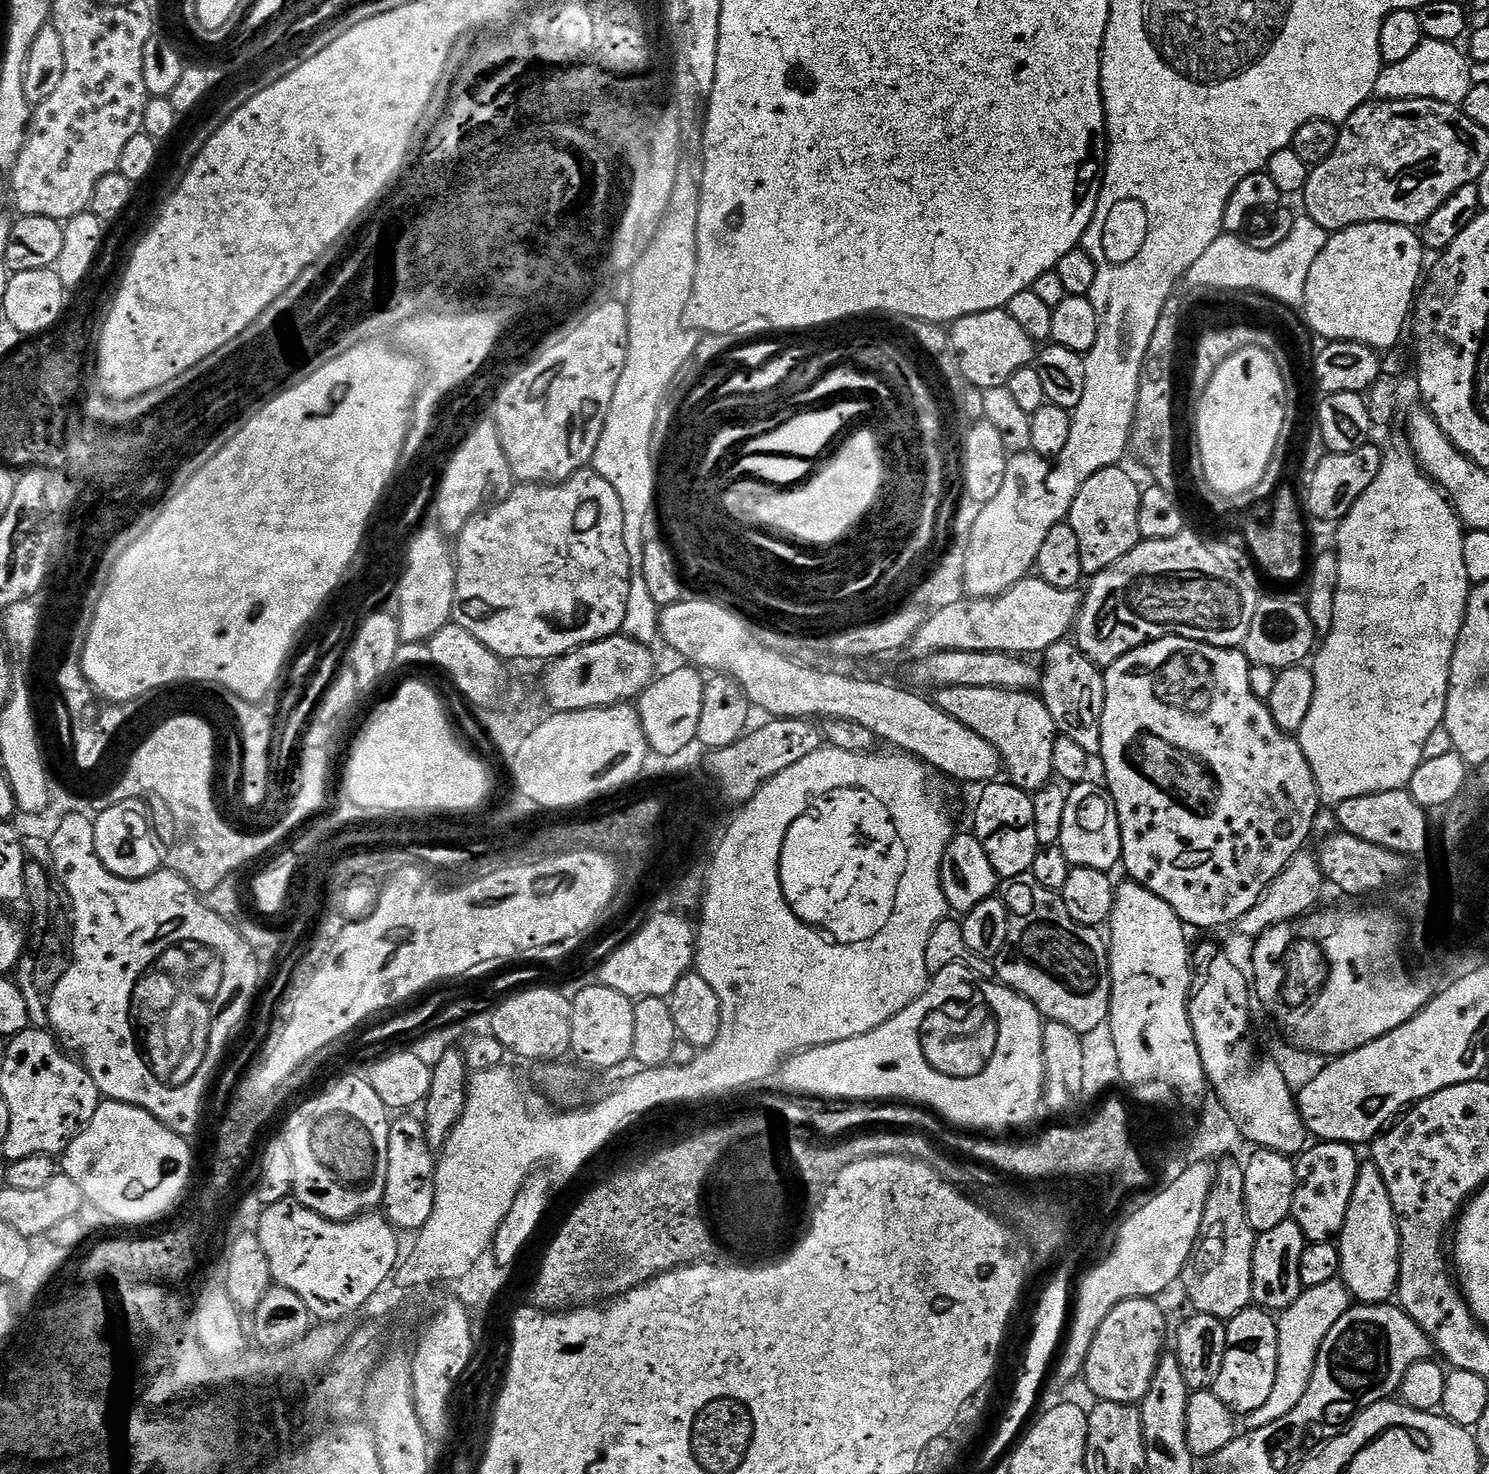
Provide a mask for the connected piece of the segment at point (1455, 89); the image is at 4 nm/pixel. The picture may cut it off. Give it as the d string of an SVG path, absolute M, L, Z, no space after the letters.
M1425 38L1402 62L1385 64L1378 74L1375 95L1381 100L1437 100L1447 104L1463 105L1473 82L1469 57L1459 52L1456 44L1434 42Z

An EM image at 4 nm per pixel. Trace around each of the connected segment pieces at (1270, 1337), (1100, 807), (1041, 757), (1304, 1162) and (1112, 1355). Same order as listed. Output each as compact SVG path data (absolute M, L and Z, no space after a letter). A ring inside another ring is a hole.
M1259 1306L1242 1309L1237 1316L1227 1321L1226 1358L1222 1362L1222 1370L1218 1373L1218 1382L1214 1382L1211 1391L1215 1392L1221 1402L1233 1414L1247 1414L1263 1406L1266 1398L1270 1398L1270 1390L1274 1390L1274 1378L1278 1374L1278 1330L1277 1317L1271 1311Z
M1091 782L1073 783L1067 789L1066 811L1062 814L1062 834L1060 835L1059 848L1062 854L1072 863L1073 868L1089 868L1090 870L1102 870L1106 873L1113 871L1112 867L1119 865L1122 860L1122 834L1116 806L1112 797L1103 787L1100 788Z
M982 686L941 688L935 695L934 702L943 712L958 718L958 722L998 750L1006 776L1008 772L1007 779L1023 792L1034 794L1053 779L1054 744L1058 733L1054 718L1050 718L1050 710L1046 710L1039 695Z
M1336 1141L1313 1144L1313 1148L1305 1147L1295 1161L1296 1189L1291 1219L1302 1230L1305 1241L1329 1242L1339 1237L1346 1222L1346 1206L1350 1206L1350 1194L1354 1194L1362 1160L1356 1157L1357 1149L1351 1144Z
M1147 1296L1118 1302L1118 1306L1106 1314L1106 1322L1098 1326L1098 1334L1094 1334L1094 1342L1090 1342L1090 1354L1084 1359L1082 1373L1082 1380L1088 1383L1097 1401L1136 1406L1150 1390L1154 1370L1165 1351L1164 1335L1168 1332L1168 1320L1156 1303Z

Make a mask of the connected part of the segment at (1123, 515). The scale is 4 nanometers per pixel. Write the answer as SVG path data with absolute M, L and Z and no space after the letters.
M1124 466L1098 470L1078 490L1078 498L1074 498L1074 506L1068 511L1066 523L1078 534L1078 554L1082 554L1082 570L1085 577L1097 576L1102 570L1114 566L1130 550L1134 550L1140 543L1140 531L1138 530L1138 510L1140 509L1141 485L1136 485L1136 480L1124 469Z

